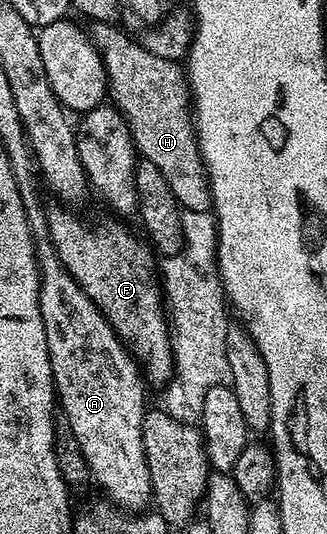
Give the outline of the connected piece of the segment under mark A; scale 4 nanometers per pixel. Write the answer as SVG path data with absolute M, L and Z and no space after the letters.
M22 200L25 214L29 222L31 238L35 246L35 263L39 265L39 306L41 322L45 326L47 345L49 346L49 362L51 375L55 379L57 404L62 416L73 428L77 442L80 443L81 454L90 468L94 483L99 483L107 493L106 499L117 508L132 514L139 514L152 503L151 479L149 466L145 462L145 452L141 442L141 426L143 425L143 384L144 377L137 367L136 361L129 355L124 341L115 335L111 323L100 312L99 307L91 301L77 286L77 282L65 270L61 258L55 253L51 244L51 235L47 229L45 204L40 200Z

